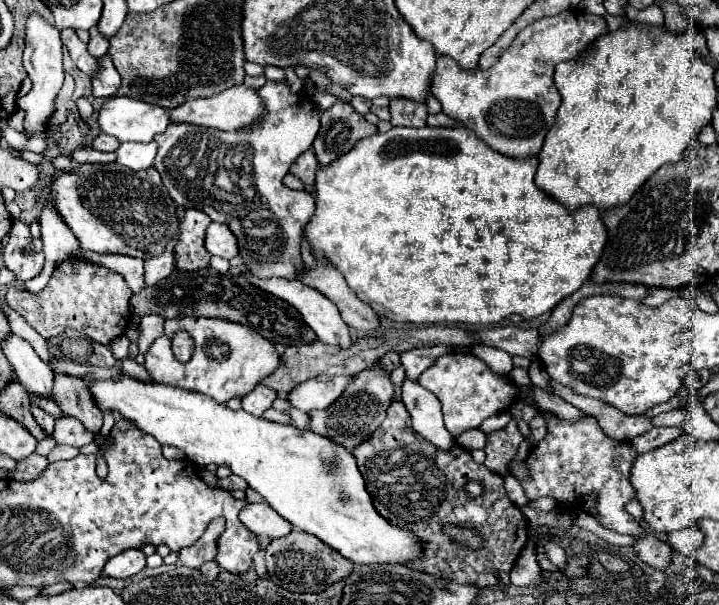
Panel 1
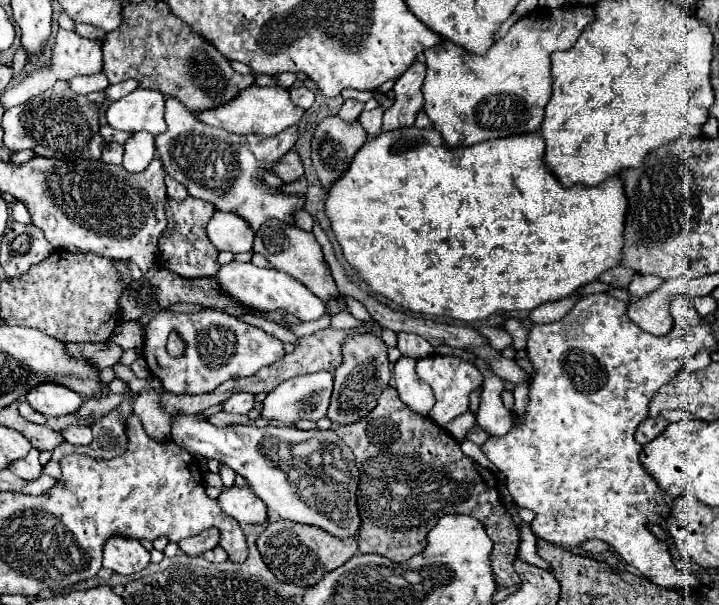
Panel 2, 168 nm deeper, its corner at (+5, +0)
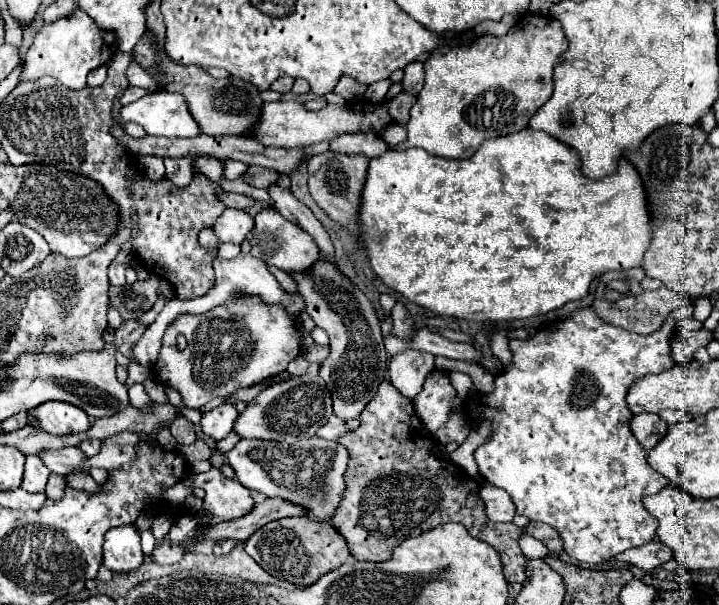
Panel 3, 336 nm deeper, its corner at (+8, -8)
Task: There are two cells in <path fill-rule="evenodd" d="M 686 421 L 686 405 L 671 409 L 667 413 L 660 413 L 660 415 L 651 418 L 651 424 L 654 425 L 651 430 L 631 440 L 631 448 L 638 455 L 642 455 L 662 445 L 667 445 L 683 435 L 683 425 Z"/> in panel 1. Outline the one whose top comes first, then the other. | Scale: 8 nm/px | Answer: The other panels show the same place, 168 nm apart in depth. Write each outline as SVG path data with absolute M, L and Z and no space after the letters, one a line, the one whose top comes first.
M683 405L676 409L671 409L667 413L660 413L656 417L651 418L651 424L654 427L680 427L687 421L686 405Z
M652 427L651 430L639 435L636 439L632 439L630 444L631 448L642 455L653 449L657 449L662 445L667 445L671 441L677 440L678 437L683 435L683 428L680 427Z

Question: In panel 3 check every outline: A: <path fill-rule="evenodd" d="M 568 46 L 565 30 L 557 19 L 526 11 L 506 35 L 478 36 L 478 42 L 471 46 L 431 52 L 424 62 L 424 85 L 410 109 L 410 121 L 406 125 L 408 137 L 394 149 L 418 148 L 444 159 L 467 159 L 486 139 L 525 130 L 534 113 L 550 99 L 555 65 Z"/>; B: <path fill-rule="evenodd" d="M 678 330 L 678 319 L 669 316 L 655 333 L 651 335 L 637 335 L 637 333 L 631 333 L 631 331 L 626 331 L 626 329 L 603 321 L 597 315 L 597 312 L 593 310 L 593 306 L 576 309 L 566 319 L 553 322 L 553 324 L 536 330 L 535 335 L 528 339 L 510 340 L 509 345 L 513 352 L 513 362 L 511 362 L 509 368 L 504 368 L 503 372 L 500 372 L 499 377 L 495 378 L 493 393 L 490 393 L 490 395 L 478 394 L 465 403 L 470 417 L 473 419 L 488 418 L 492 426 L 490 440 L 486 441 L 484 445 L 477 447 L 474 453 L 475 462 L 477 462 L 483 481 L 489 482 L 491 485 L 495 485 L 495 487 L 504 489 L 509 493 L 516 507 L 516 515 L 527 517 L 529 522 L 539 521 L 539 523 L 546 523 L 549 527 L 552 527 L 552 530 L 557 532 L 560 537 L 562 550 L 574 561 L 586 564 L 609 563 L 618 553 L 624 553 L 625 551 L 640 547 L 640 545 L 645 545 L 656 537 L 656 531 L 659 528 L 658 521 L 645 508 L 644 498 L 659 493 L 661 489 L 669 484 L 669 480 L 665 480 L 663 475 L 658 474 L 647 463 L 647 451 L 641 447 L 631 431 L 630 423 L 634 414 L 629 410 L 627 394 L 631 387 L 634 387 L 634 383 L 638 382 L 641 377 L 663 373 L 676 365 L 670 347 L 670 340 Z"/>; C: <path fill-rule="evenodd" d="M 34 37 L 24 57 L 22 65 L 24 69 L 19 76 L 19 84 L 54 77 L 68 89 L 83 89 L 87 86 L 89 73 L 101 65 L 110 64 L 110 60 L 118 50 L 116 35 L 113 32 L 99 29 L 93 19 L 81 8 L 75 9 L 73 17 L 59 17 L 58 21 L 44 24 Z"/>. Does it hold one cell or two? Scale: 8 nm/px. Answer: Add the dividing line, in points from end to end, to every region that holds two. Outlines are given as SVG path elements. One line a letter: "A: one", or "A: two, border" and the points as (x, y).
A: one
B: one
C: one

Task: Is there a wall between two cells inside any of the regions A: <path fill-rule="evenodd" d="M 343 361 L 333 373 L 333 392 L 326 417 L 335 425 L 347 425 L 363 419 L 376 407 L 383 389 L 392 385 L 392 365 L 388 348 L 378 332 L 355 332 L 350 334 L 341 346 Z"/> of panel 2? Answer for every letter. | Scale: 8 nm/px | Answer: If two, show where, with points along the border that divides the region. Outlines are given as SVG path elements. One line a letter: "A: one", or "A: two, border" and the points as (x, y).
A: one

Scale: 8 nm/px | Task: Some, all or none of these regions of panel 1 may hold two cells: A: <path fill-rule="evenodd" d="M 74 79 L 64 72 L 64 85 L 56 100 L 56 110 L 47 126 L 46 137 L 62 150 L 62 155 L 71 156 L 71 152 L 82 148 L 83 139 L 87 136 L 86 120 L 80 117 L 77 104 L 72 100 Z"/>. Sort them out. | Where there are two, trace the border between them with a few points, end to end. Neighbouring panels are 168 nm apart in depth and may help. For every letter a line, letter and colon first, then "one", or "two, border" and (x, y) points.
A: one

